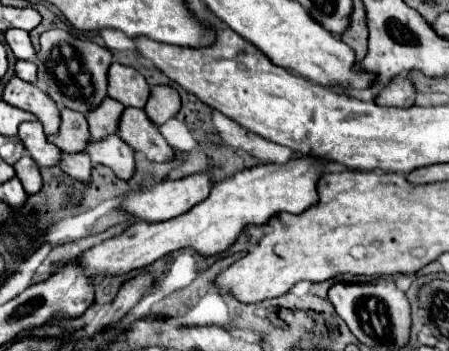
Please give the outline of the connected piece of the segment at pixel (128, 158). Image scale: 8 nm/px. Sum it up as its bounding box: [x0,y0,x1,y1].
[87,135,135,181]

